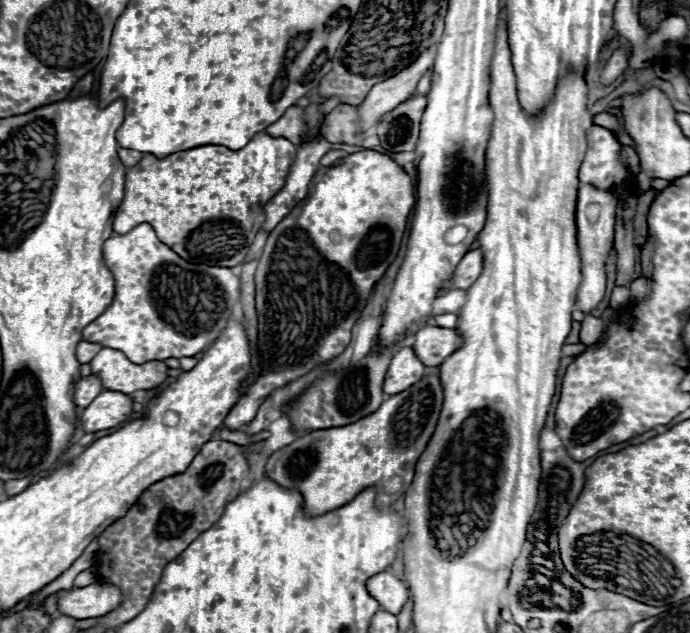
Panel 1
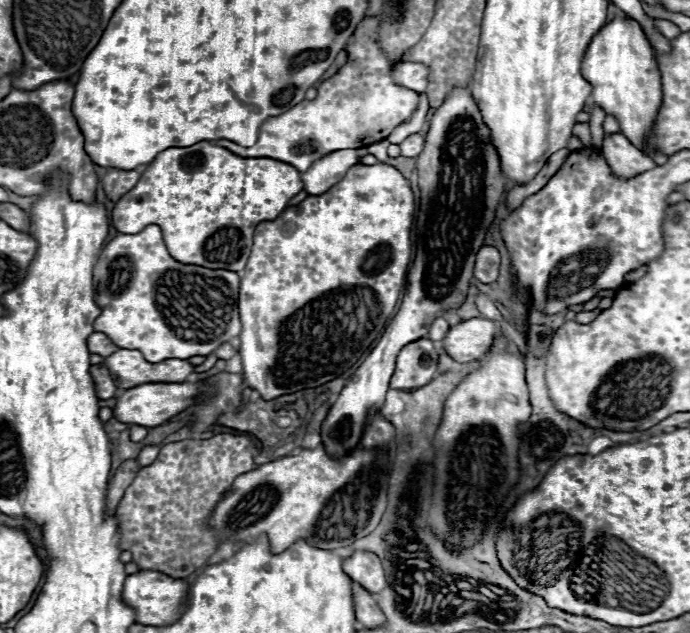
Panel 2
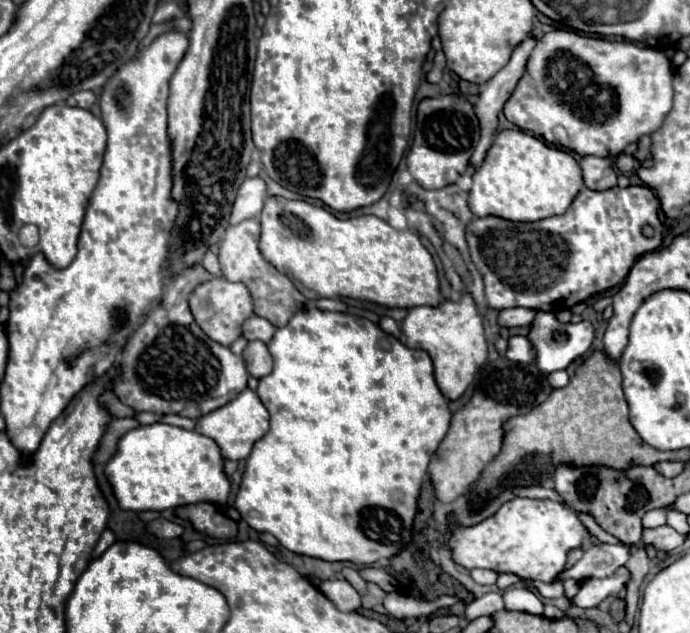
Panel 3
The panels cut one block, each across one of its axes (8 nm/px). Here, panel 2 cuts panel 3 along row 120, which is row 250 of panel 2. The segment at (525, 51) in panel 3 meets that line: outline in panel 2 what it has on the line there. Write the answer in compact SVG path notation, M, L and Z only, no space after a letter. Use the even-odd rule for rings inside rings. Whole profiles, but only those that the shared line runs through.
M482 246L476 254L476 266L474 266L474 278L490 284L498 278L498 268L500 268L500 254L494 246Z

